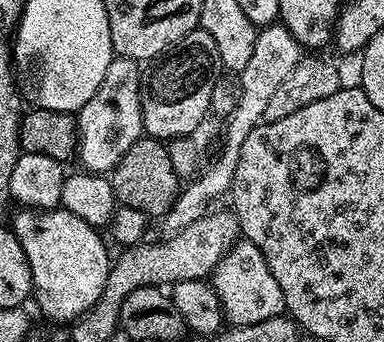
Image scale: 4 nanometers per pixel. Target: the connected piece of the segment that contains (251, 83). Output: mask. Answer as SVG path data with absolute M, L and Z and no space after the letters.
M276 21L260 30L255 37L253 45L253 57L249 57L249 65L238 72L237 80L241 86L240 100L236 107L226 116L227 128L223 131L223 148L216 159L206 160L205 166L194 179L190 180L175 197L175 203L171 209L161 216L164 236L176 235L185 225L193 225L202 215L212 210L214 199L219 199L228 194L233 181L233 173L237 169L237 157L241 157L241 145L245 145L245 137L253 133L257 124L264 122L263 114L269 105L277 85L293 73L301 58L301 48L298 41L289 33L289 29L282 22Z

